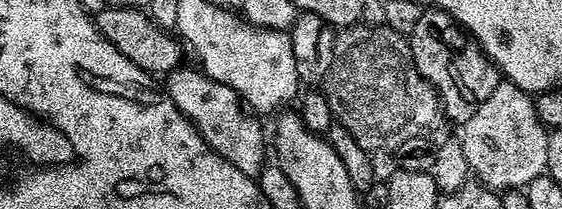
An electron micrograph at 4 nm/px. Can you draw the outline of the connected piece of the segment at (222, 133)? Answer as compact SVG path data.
M181 65L167 75L163 87L169 100L192 121L209 146L215 148L227 161L231 161L231 165L235 165L239 173L260 176L261 170L267 165L267 135L265 139L265 131L261 128L260 121L252 119L257 117L246 110L241 96L235 93L235 89L207 77L200 69L190 67Z

